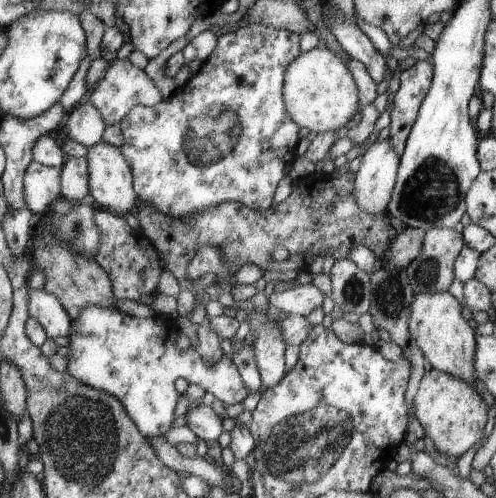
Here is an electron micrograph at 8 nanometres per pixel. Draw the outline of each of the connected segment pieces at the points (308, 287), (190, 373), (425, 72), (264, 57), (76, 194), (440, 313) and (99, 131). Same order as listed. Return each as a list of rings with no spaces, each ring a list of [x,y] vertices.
[[[314,283],[297,285],[291,290],[273,293],[269,299],[268,314],[286,313],[288,316],[307,317],[312,310],[322,306],[322,300],[324,293]]]
[[[85,306],[77,320],[71,322],[66,372],[82,384],[119,399],[126,414],[146,438],[162,437],[171,429],[176,418],[174,408],[180,396],[175,386],[182,382],[182,378],[201,384],[226,406],[242,403],[252,393],[227,355],[207,365],[198,349],[190,346],[186,350],[186,346],[178,342],[178,334],[178,328],[170,330],[163,316],[135,317],[118,309]]]
[[[416,61],[413,66],[402,71],[399,75],[400,86],[390,99],[391,122],[389,125],[388,142],[401,155],[405,152],[405,142],[410,134],[421,102],[433,82],[433,63]]]
[[[250,23],[243,27],[238,26],[235,32],[219,34],[217,48],[201,64],[200,70],[195,72],[185,85],[178,87],[171,96],[168,96],[167,100],[162,99],[154,106],[138,105],[130,109],[130,112],[125,114],[125,117],[119,122],[123,134],[121,153],[125,155],[133,169],[133,189],[138,193],[138,198],[144,202],[152,203],[159,211],[167,215],[181,219],[194,213],[201,213],[207,208],[226,201],[238,201],[248,208],[260,212],[269,209],[274,203],[273,196],[278,182],[287,175],[287,172],[290,172],[290,166],[294,162],[294,148],[298,144],[300,128],[290,118],[288,108],[285,106],[284,82],[285,72],[289,68],[289,64],[301,54],[299,42],[300,35],[293,31],[265,27],[258,23]]]
[[[67,157],[61,166],[60,195],[73,204],[89,200],[89,169],[86,157]]]
[[[448,290],[444,292],[415,293],[409,314],[409,333],[416,341],[432,369],[451,374],[474,385],[477,378],[473,356],[476,350],[475,326],[462,317],[462,303]]]
[[[90,101],[85,104],[79,103],[68,112],[66,132],[68,132],[69,138],[86,147],[97,145],[104,140],[106,128],[108,128],[108,124],[97,107]]]

